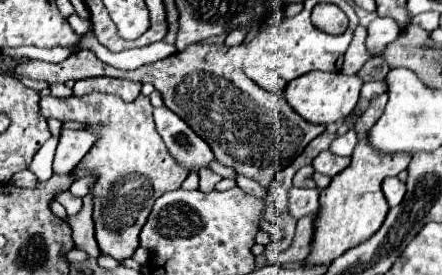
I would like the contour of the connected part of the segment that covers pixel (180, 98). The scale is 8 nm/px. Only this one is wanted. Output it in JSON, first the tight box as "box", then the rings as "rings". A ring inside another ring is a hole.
{"box":[23,43,325,187],"rings":[[[195,43],[161,61],[133,71],[123,71],[101,63],[91,51],[77,51],[61,63],[29,61],[27,67],[23,67],[23,75],[31,75],[31,79],[47,83],[67,83],[69,79],[79,81],[101,75],[151,83],[161,93],[165,105],[207,141],[217,161],[267,187],[275,173],[291,165],[293,159],[325,131],[325,127],[307,123],[291,109],[291,105],[287,109],[287,101],[283,97],[253,83],[241,69],[245,53],[247,43],[235,47],[227,47],[225,43]]]}

